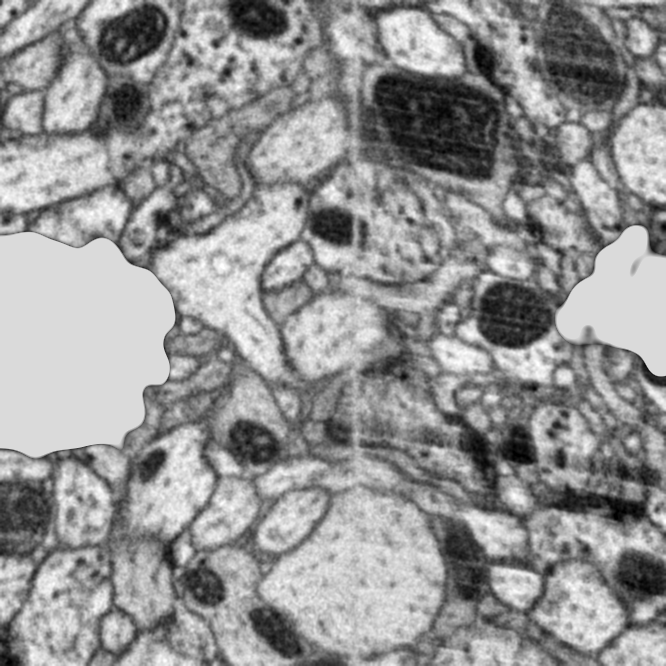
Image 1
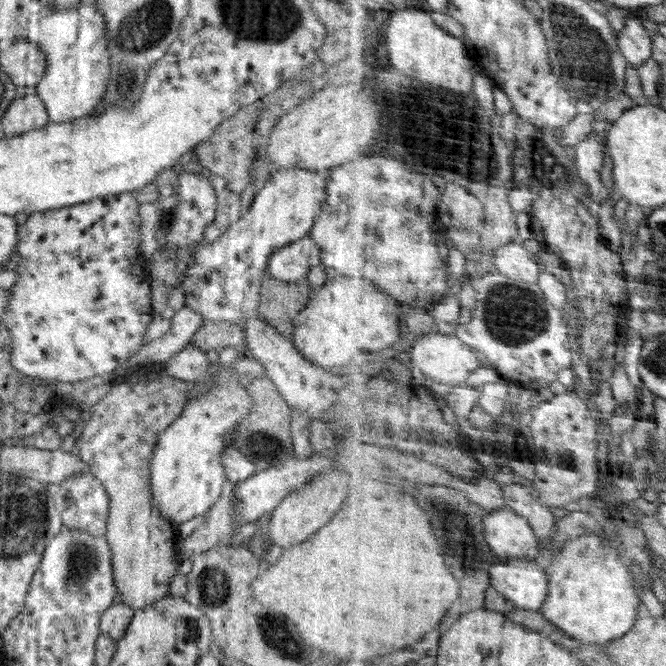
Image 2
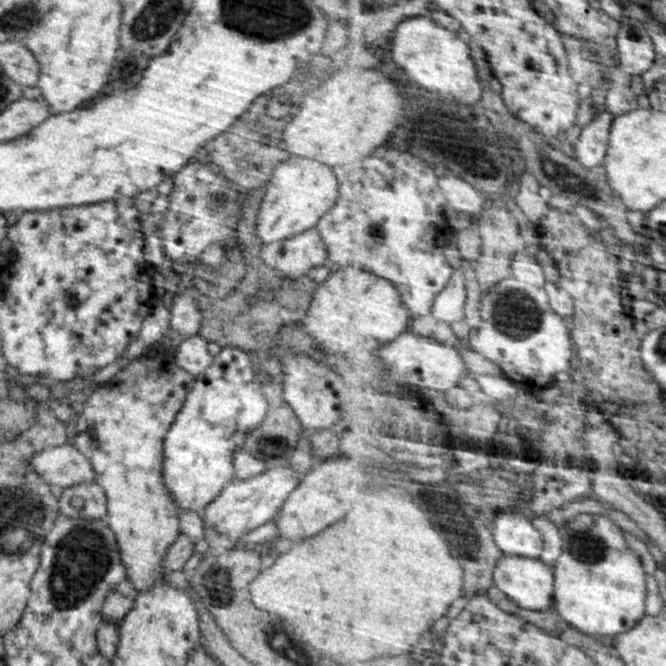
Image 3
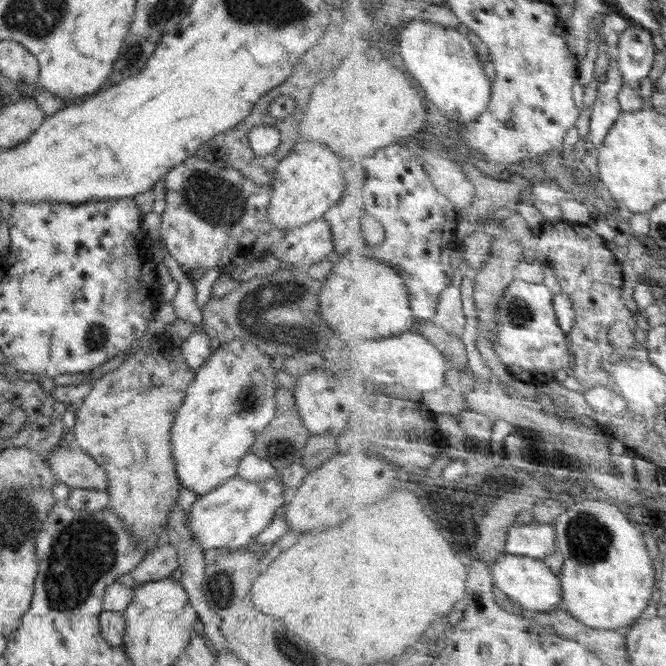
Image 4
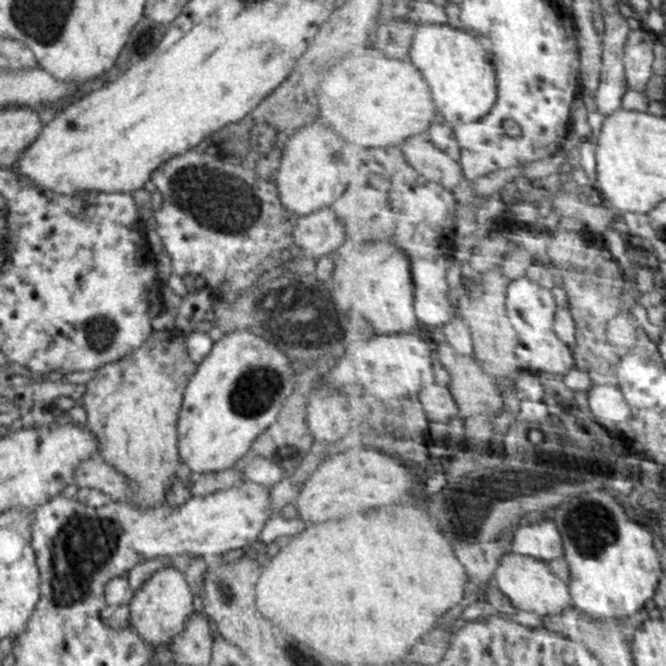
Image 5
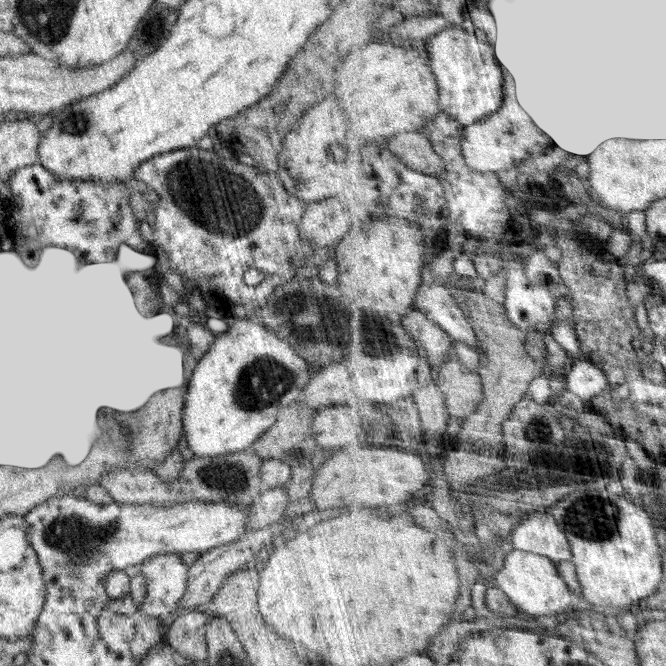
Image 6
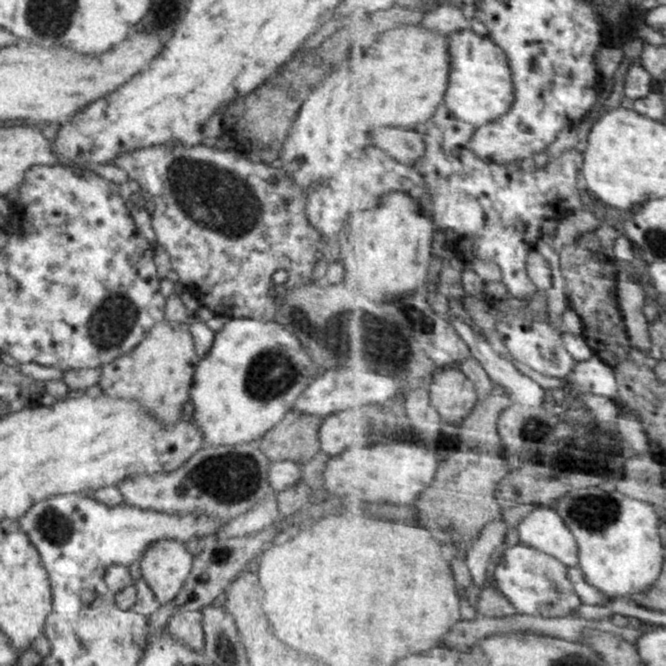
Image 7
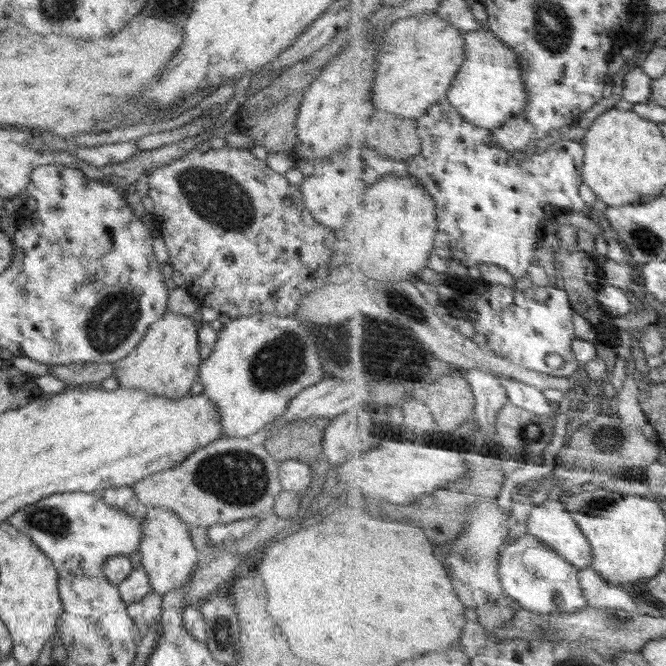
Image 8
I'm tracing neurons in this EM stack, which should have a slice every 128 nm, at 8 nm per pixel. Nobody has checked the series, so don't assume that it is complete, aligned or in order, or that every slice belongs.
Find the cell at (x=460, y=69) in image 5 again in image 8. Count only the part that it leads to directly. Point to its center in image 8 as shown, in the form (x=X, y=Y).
(x=491, y=90)

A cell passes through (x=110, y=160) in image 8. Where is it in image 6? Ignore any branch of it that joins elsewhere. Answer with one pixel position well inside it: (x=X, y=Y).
(x=217, y=218)

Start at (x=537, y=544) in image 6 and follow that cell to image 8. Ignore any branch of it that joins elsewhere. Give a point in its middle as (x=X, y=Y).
(x=553, y=522)

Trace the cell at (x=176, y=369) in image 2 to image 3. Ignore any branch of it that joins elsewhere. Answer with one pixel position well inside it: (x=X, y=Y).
(x=192, y=354)

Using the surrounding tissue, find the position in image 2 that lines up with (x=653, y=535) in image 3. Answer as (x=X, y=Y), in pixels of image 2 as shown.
(x=653, y=535)

